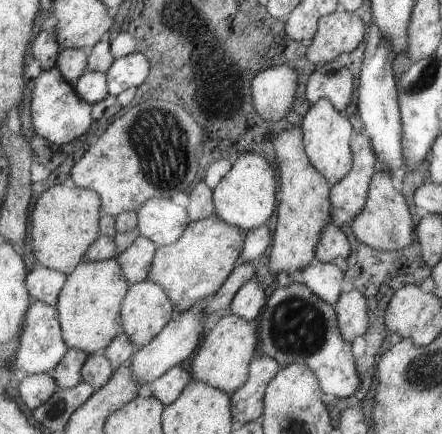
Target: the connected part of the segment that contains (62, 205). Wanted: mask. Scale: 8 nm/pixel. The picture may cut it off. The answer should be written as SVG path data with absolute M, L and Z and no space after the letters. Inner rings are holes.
M58 185L44 191L32 211L32 253L36 263L70 277L84 261L116 259L114 239L102 237L102 217L102 199L90 189Z

